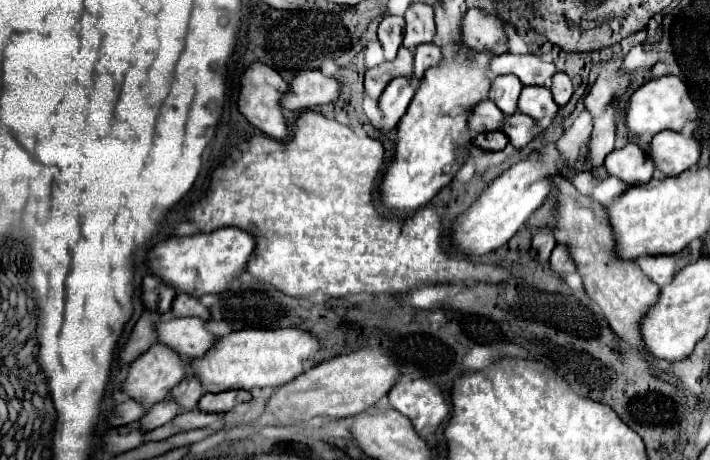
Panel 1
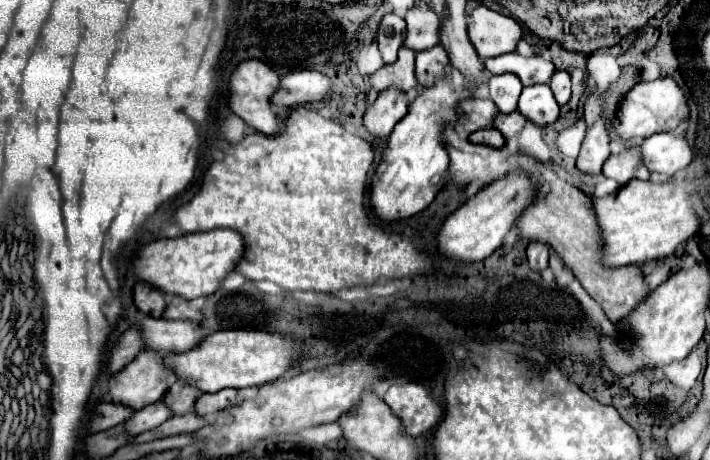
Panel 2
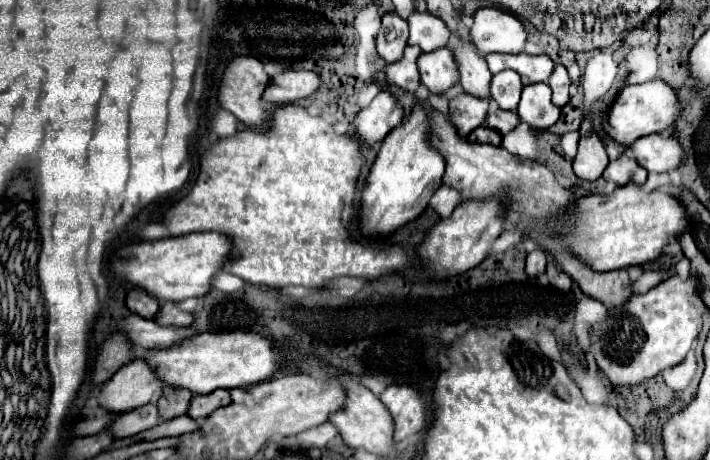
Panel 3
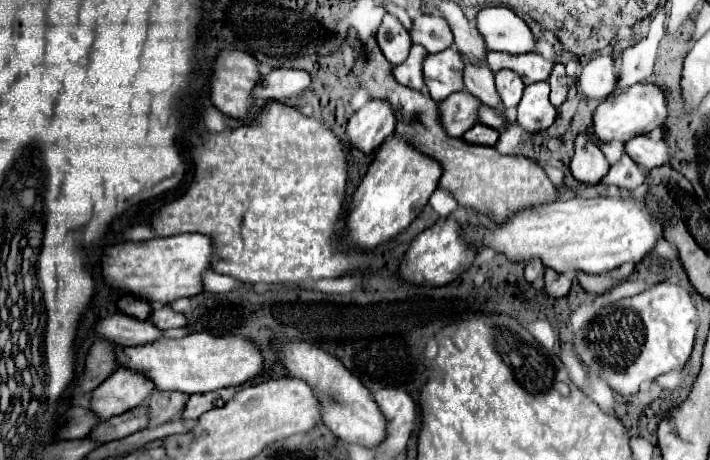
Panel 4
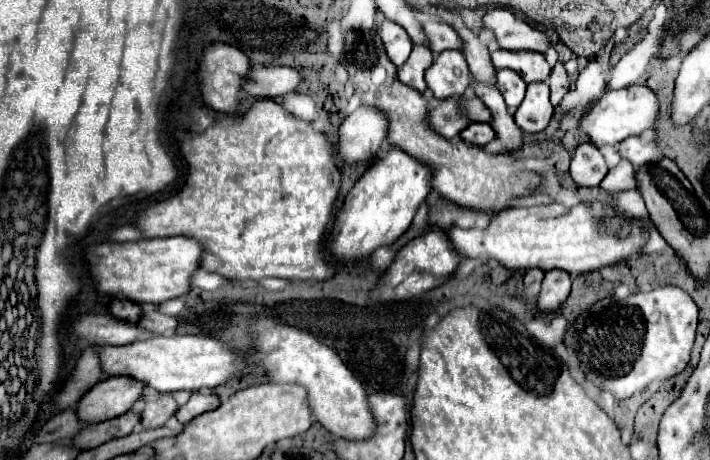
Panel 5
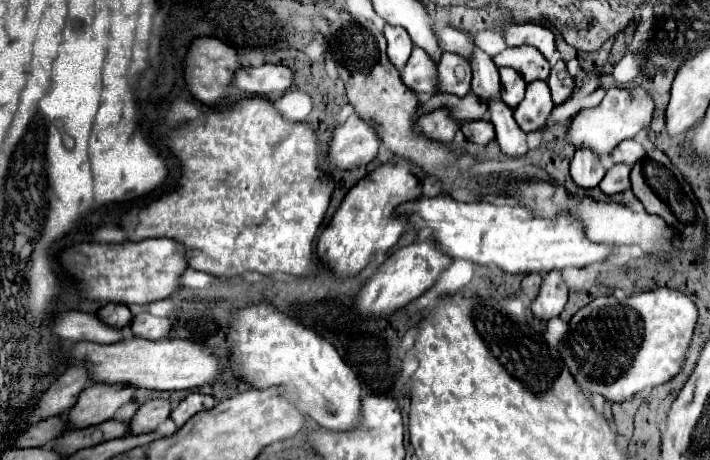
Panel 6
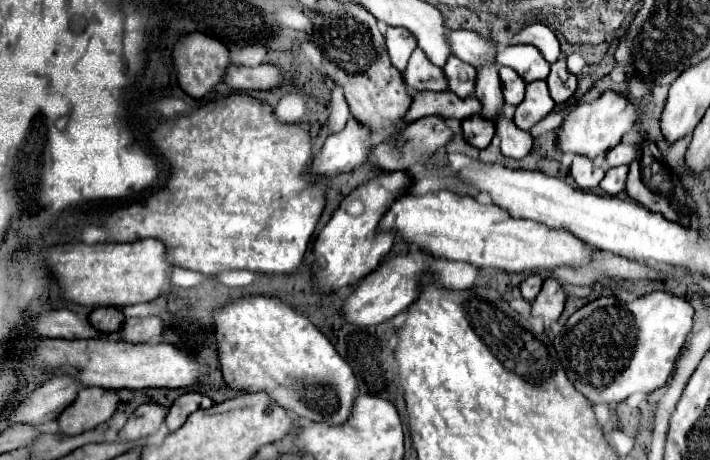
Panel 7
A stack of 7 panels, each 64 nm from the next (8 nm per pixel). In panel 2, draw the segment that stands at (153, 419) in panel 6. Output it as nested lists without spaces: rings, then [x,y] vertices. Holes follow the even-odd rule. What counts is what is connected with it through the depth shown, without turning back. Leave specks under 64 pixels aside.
[[[178,380],[178,382],[172,384],[172,388],[168,388],[164,402],[168,404],[168,408],[174,414],[186,414],[186,412],[192,412],[194,410],[196,398],[198,398],[196,386],[188,384],[184,380]]]

